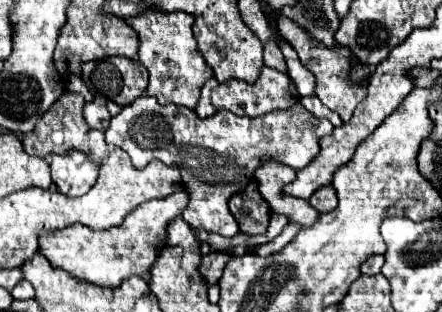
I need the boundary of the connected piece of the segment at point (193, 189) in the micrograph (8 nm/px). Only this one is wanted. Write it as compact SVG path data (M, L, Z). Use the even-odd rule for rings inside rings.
M142 95L110 119L106 143L124 149L136 169L144 169L152 159L158 159L164 165L176 165L182 173L184 189L190 195L182 219L190 227L234 237L240 229L228 209L228 197L244 189L256 167L268 159L276 159L292 169L302 169L320 151L320 137L330 135L332 131L328 130L324 119L308 113L302 103L260 117L238 117L220 109L212 117L200 119L190 109L174 103L160 105L156 97Z

